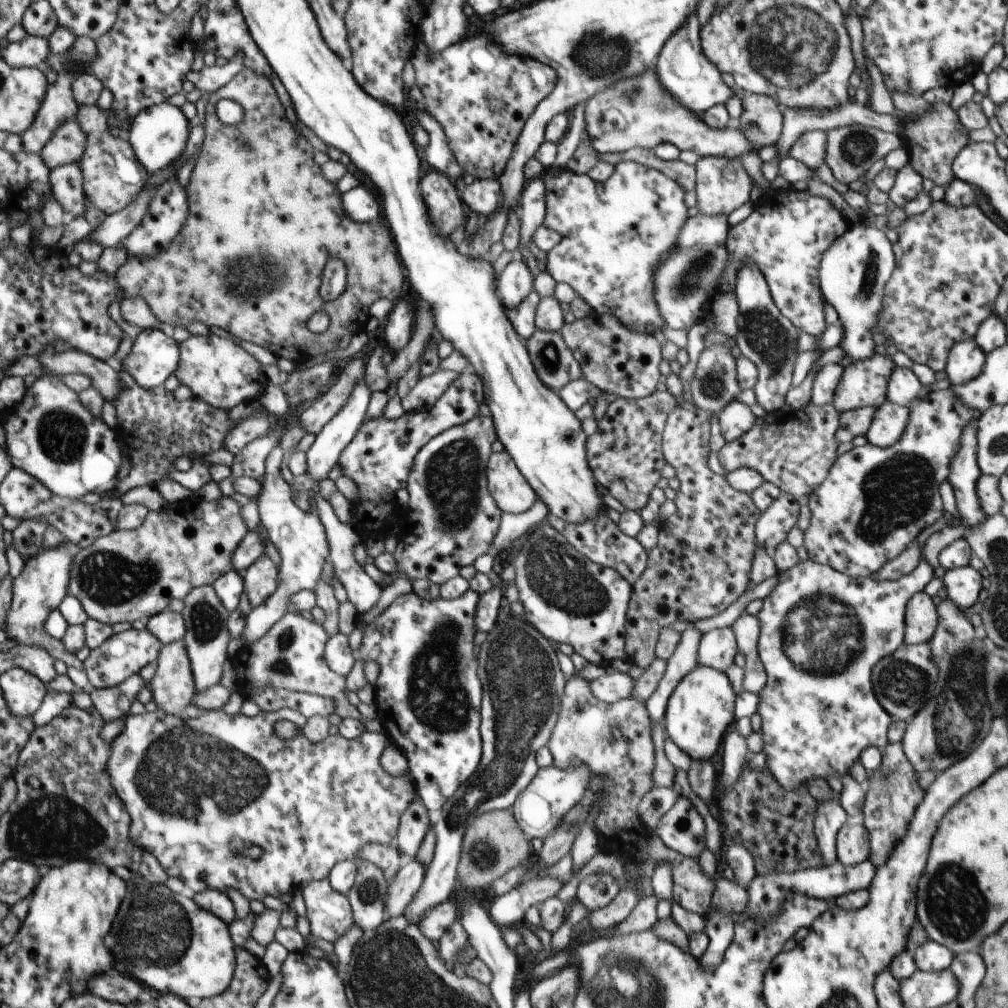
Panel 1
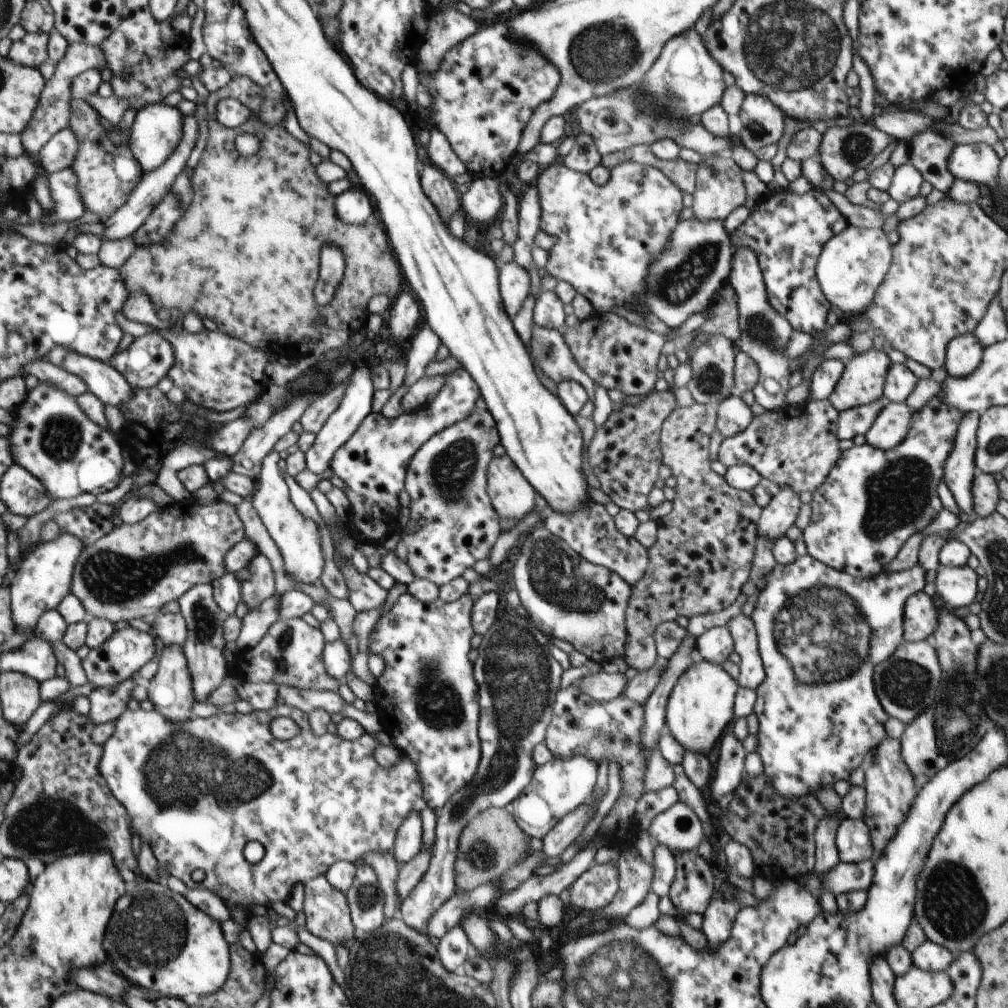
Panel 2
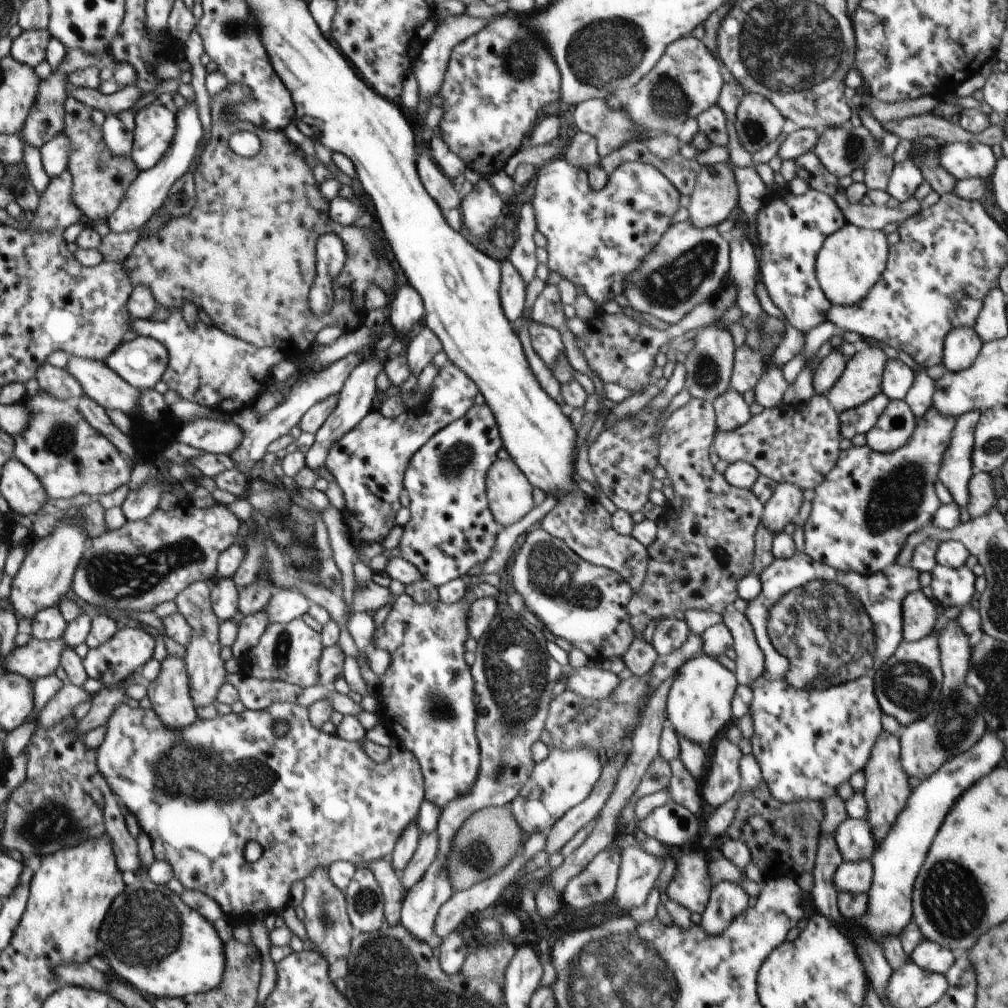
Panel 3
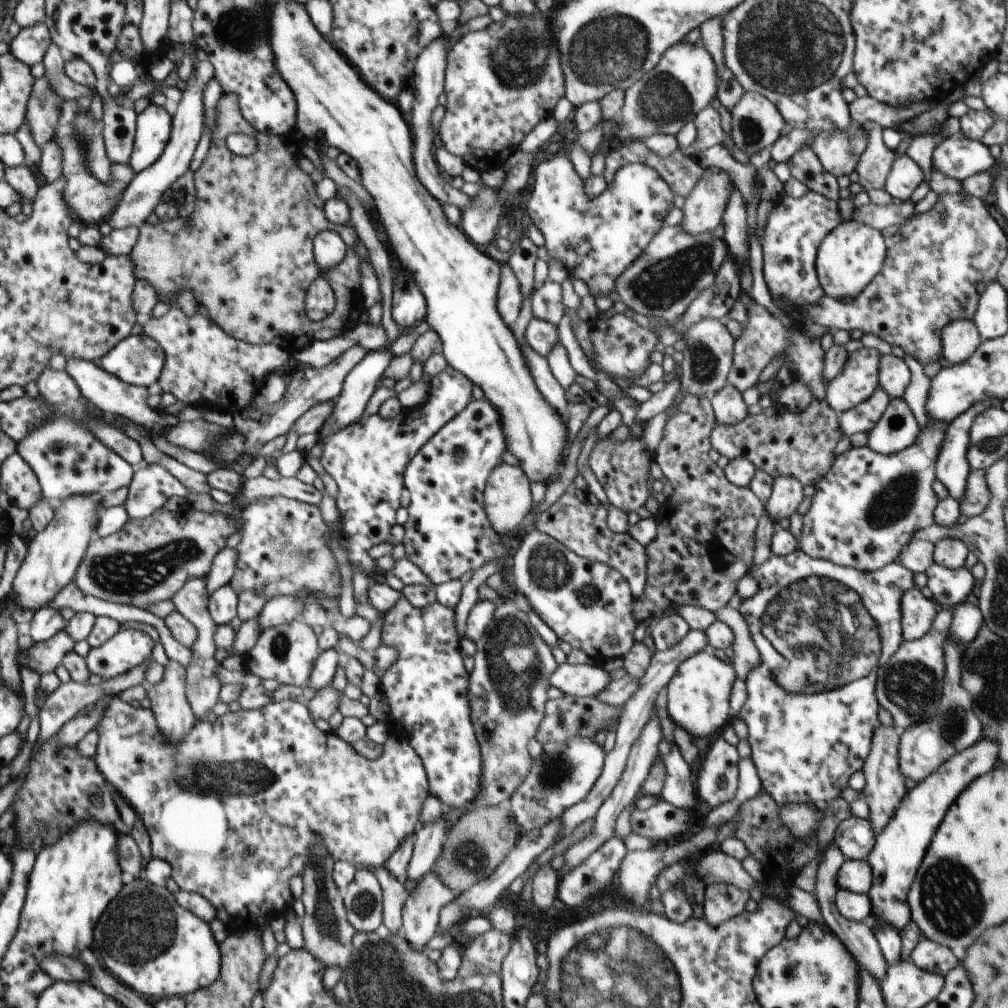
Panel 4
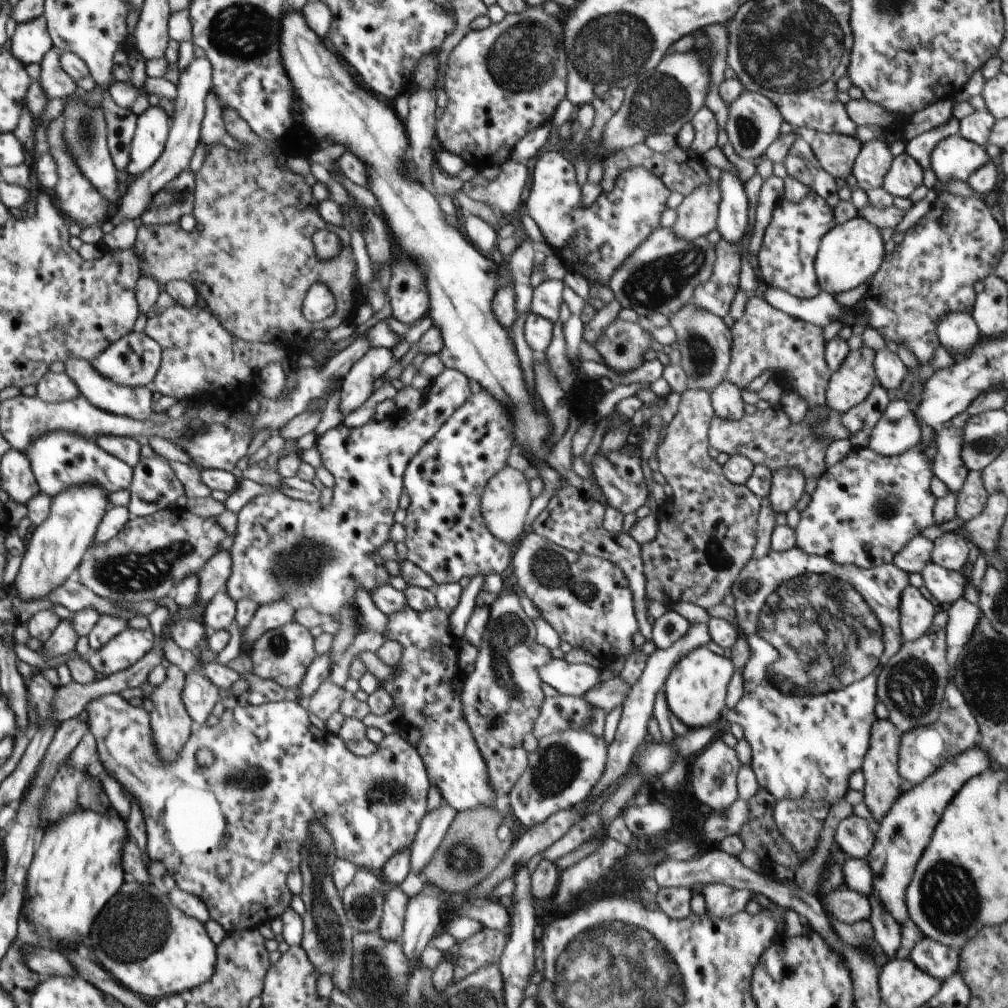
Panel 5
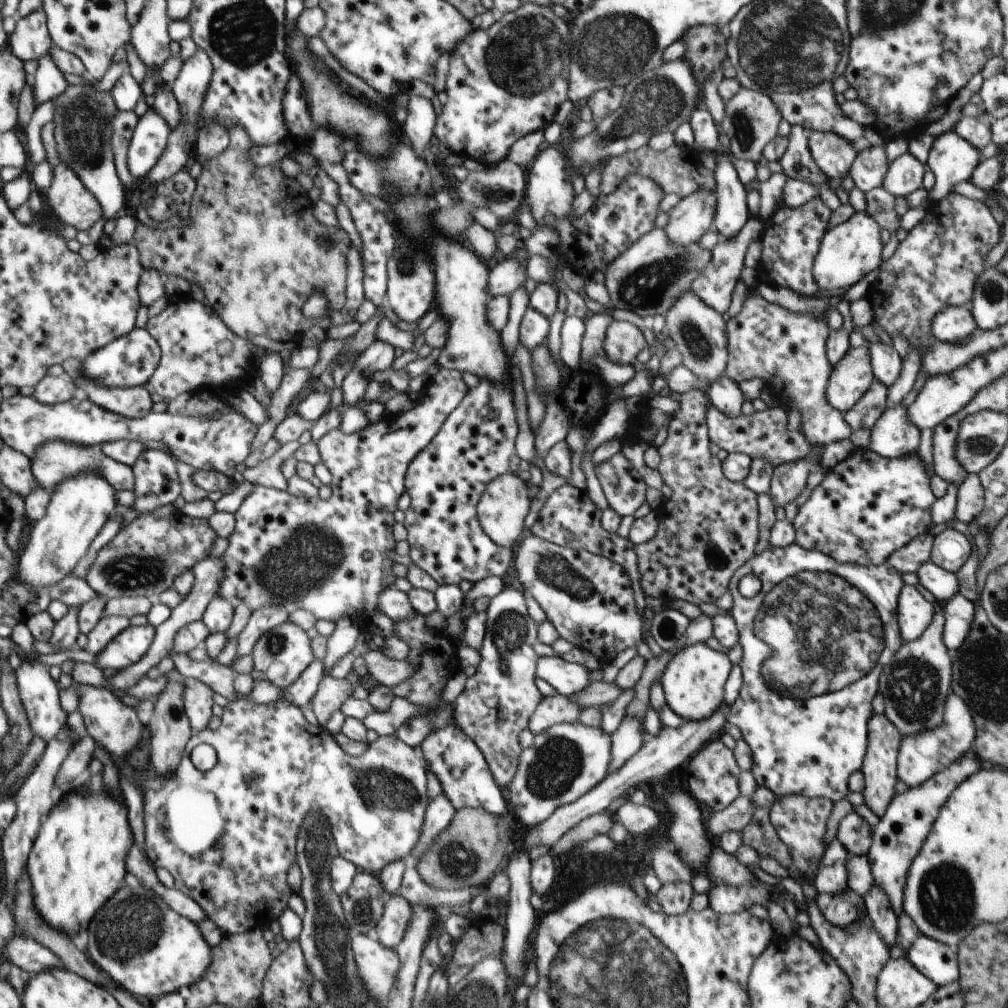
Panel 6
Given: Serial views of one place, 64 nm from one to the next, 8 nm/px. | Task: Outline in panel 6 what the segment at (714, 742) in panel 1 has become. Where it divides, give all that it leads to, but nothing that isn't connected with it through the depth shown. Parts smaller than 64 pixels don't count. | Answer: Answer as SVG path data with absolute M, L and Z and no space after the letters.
M698 643L691 647L683 648L670 659L660 680L667 705L678 716L681 716L685 722L702 721L703 719L710 718L724 704L725 684L732 667L733 664L730 662L727 654L714 651L706 643Z

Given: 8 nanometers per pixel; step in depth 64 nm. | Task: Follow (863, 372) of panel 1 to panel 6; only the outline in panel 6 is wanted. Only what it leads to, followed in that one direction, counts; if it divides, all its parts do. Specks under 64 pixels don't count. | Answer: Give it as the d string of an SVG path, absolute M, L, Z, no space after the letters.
M867 346L850 347L842 360L832 369L826 398L836 410L850 410L876 380Z

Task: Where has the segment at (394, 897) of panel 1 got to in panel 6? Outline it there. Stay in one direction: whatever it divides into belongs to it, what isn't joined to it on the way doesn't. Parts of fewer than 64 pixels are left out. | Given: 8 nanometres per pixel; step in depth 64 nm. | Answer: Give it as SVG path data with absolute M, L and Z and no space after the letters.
M444 794L429 801L418 842L414 845L411 855L417 860L424 856L437 836L450 826L455 815L454 805Z

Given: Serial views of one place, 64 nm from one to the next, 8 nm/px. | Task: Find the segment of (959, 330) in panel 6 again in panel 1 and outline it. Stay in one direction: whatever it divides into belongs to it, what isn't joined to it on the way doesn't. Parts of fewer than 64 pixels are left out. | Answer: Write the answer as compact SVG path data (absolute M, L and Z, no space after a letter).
M975 339L954 344L947 358L946 374L952 385L961 385L975 379L985 368L985 352Z

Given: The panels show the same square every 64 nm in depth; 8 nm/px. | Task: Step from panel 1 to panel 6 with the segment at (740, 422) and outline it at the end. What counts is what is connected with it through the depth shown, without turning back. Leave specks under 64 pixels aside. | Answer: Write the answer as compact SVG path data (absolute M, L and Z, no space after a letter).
M726 374L710 384L706 393L712 406L716 407L722 414L730 418L736 418L742 414L740 408L746 400L745 396L738 383Z

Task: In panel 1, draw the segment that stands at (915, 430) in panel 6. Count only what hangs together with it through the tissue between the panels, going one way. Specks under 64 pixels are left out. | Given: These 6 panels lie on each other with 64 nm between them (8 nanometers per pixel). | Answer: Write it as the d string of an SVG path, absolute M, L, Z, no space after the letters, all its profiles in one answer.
M884 401L876 410L865 434L868 443L877 447L892 446L903 435L909 421L909 407Z

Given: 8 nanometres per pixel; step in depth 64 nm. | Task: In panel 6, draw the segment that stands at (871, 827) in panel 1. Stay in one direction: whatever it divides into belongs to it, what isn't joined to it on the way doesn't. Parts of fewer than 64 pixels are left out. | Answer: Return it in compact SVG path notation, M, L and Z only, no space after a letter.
M875 713L868 721L868 746L861 766L862 774L865 776L865 787L863 796L865 805L878 815L881 819L896 795L895 786L898 782L897 776L897 756L898 748L901 743L901 732L888 720L884 715L876 715Z

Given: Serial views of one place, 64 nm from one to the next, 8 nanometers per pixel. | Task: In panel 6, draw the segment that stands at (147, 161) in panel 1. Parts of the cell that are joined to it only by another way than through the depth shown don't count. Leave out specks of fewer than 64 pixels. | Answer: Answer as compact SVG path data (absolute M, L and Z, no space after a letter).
M149 108L139 117L127 152L127 167L136 182L144 180L167 147L170 128L166 118Z

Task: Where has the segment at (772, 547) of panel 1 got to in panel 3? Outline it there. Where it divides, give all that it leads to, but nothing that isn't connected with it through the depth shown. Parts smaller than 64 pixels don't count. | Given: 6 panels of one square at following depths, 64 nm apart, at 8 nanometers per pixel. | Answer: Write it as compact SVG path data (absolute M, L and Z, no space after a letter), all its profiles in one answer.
M778 483L768 502L765 502L761 523L771 533L782 533L786 524L795 522L803 503L802 491L792 483Z

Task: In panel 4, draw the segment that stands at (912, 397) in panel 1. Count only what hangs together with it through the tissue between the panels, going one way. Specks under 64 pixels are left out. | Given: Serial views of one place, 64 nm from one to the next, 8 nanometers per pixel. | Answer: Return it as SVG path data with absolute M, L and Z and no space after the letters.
M882 355L879 364L879 386L891 399L902 399L911 381L911 372L904 359Z

